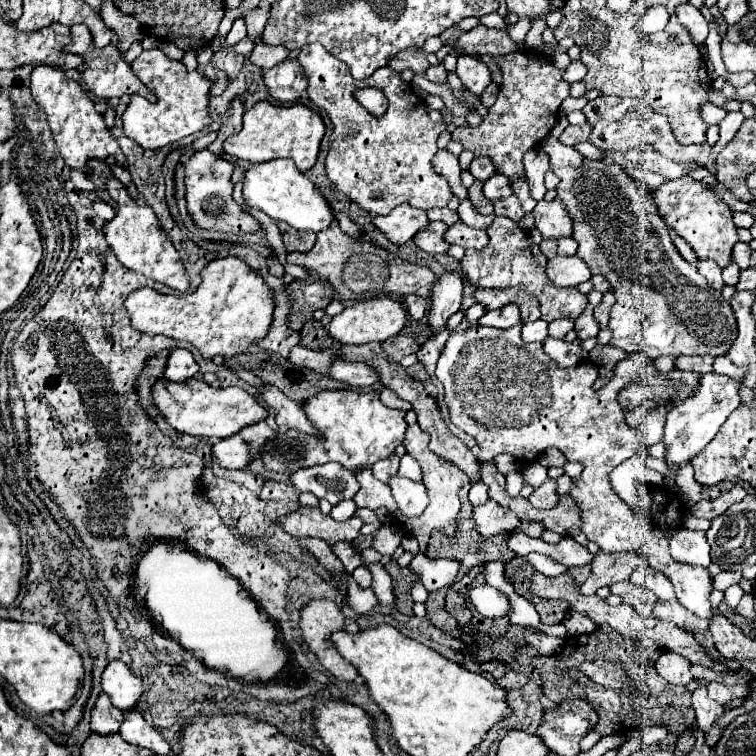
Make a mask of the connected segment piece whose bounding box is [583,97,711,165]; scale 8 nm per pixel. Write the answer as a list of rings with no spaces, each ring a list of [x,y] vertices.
[[[597,97],[583,107],[587,123],[593,127],[589,135],[589,143],[597,145],[599,149],[607,151],[621,151],[627,153],[629,149],[643,149],[646,145],[653,147],[667,159],[673,161],[695,161],[705,165],[709,155],[709,145],[681,145],[677,143],[669,121],[661,113],[657,113],[643,99],[621,99],[621,97]]]

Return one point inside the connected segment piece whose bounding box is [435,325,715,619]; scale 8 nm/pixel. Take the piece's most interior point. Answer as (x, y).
(588, 426)

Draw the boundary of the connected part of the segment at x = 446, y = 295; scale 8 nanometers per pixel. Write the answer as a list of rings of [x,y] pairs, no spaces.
[[[443,271],[435,279],[435,291],[431,295],[433,307],[429,313],[429,325],[433,333],[441,331],[445,321],[459,311],[463,293],[463,277],[457,271]]]

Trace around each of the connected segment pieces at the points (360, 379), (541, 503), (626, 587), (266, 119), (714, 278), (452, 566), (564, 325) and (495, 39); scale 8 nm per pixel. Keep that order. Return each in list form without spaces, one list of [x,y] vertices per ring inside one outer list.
[[[337,361],[333,363],[333,379],[349,383],[351,387],[371,387],[379,381],[379,373],[365,363]]]
[[[547,479],[541,487],[537,487],[533,491],[533,495],[529,497],[529,503],[535,505],[537,509],[551,509],[555,507],[559,501],[557,493],[555,493],[555,481],[553,479]]]
[[[617,583],[611,587],[615,595],[619,595],[625,603],[629,603],[641,617],[651,617],[653,615],[653,605],[657,603],[657,597],[653,591],[633,585],[633,583]]]
[[[259,101],[249,111],[245,111],[243,129],[225,139],[223,151],[237,159],[247,159],[251,163],[289,157],[295,161],[299,171],[309,171],[315,165],[323,133],[323,119],[313,109],[305,105],[277,107],[269,101]]]
[[[697,259],[695,267],[697,267],[697,271],[709,281],[709,285],[711,285],[713,289],[721,289],[721,287],[723,287],[723,279],[721,279],[721,269],[719,269],[719,265],[715,265],[715,263],[709,261],[709,259]]]
[[[417,553],[413,557],[409,569],[419,575],[419,579],[427,591],[437,591],[437,589],[451,585],[451,581],[457,575],[459,563],[453,559],[429,559],[427,555]]]
[[[559,319],[559,321],[551,321],[549,323],[549,335],[555,337],[555,339],[563,339],[571,329],[573,329],[573,321],[571,319]]]
[[[477,25],[475,29],[463,33],[457,39],[455,49],[465,53],[465,55],[485,55],[485,53],[489,53],[489,55],[507,55],[507,53],[515,51],[515,45],[509,39],[507,31]]]

